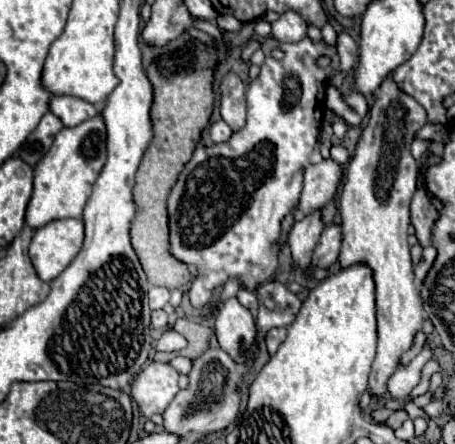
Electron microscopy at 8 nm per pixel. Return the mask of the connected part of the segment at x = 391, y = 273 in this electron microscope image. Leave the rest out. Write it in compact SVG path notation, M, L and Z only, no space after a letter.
M385 79L377 91L377 99L369 111L367 127L359 137L353 159L349 161L343 177L343 195L339 193L339 213L343 225L343 245L339 255L341 269L347 269L357 263L365 263L373 271L375 281L375 305L377 305L377 355L369 373L369 393L375 399L387 395L387 381L399 369L401 355L411 349L415 333L423 329L425 311L421 305L419 291L415 287L413 263L411 263L410 246L408 243L408 227L410 225L410 203L417 189L417 163L411 157L409 145L413 135L427 123L425 109L409 95L399 91L393 79Z

